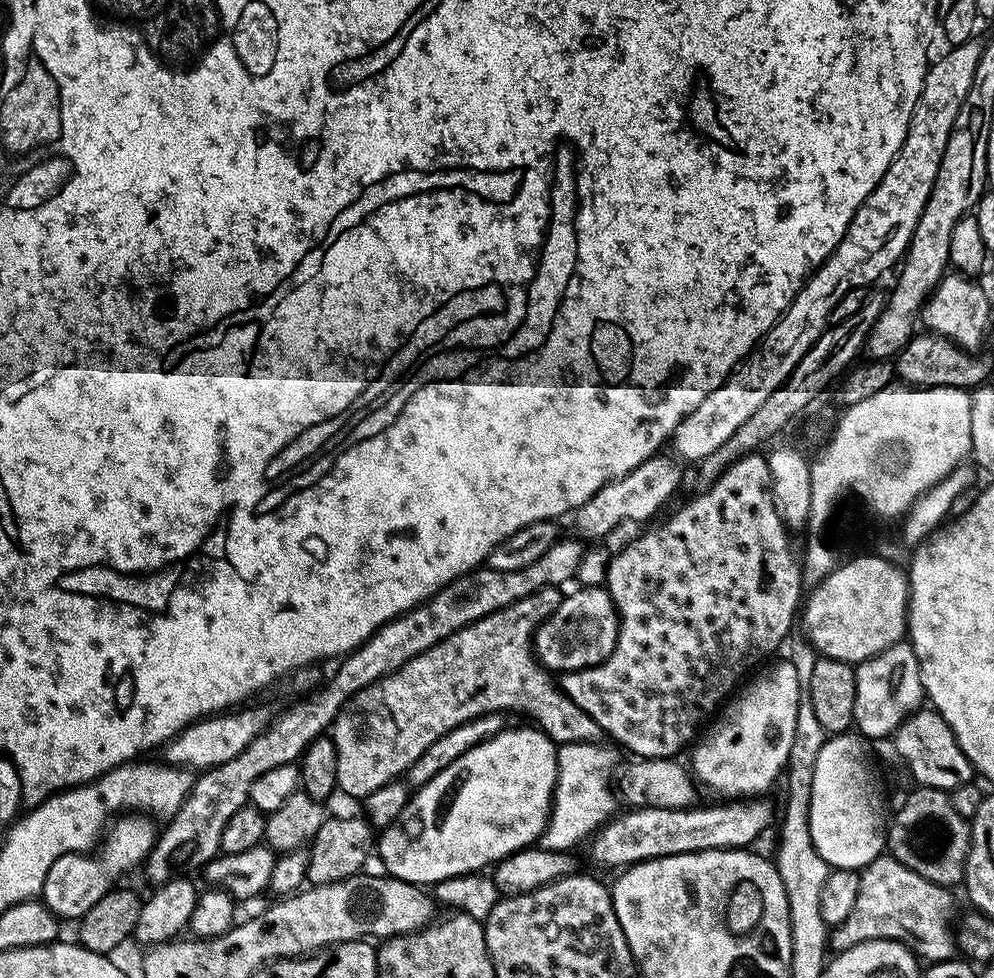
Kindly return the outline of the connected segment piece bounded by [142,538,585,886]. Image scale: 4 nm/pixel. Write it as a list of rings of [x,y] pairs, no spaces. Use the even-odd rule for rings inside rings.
[[[561,538],[556,541],[542,558],[530,562],[530,566],[522,566],[522,570],[494,570],[487,566],[472,569],[457,580],[451,580],[445,588],[439,588],[429,600],[408,612],[395,616],[386,622],[370,638],[349,652],[339,661],[336,673],[315,690],[309,691],[305,700],[292,704],[281,711],[272,724],[238,758],[230,758],[230,762],[222,762],[222,766],[201,771],[192,781],[190,794],[182,802],[178,814],[163,825],[157,835],[156,844],[148,852],[148,859],[142,865],[142,871],[148,875],[149,885],[164,884],[181,875],[191,864],[203,866],[214,859],[220,852],[222,830],[230,817],[249,803],[250,786],[266,774],[266,770],[274,770],[274,766],[296,764],[300,757],[318,737],[331,729],[333,720],[342,710],[342,706],[358,690],[394,674],[406,662],[418,658],[430,646],[450,638],[459,628],[470,626],[530,594],[543,588],[564,586],[564,583],[575,574],[584,560],[585,541],[580,538]]]

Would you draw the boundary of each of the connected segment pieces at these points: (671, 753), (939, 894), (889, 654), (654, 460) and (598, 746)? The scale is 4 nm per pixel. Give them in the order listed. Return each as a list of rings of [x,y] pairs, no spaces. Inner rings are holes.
[[[760,454],[743,456],[741,460],[735,460],[714,483],[700,490],[700,493],[693,500],[686,501],[681,508],[674,509],[668,517],[665,515],[663,519],[656,522],[661,522],[661,524],[653,523],[651,525],[653,528],[649,532],[644,532],[637,540],[630,541],[609,562],[606,587],[612,596],[616,613],[620,616],[618,642],[614,646],[610,658],[606,658],[601,664],[595,664],[593,668],[583,668],[577,672],[563,673],[559,677],[558,683],[574,703],[582,706],[582,710],[586,710],[586,714],[590,714],[590,718],[594,718],[594,722],[598,722],[601,733],[608,735],[609,732],[617,740],[615,743],[621,749],[623,749],[622,747],[629,748],[633,752],[631,754],[633,757],[666,759],[675,757],[677,755],[675,752],[679,748],[686,747],[685,749],[687,749],[693,743],[697,733],[701,731],[705,721],[729,699],[730,693],[741,683],[740,676],[745,675],[744,677],[747,677],[749,675],[748,668],[753,667],[752,669],[755,669],[761,662],[767,661],[769,659],[767,656],[779,644],[781,647],[793,631],[792,619],[795,616],[797,619],[798,609],[802,604],[802,587],[800,583],[802,560],[798,552],[796,556],[795,550],[792,549],[792,540],[788,537],[790,529],[778,514],[771,487],[772,479],[770,478],[767,459],[763,455],[760,456]]]
[[[881,854],[866,865],[860,872],[860,889],[854,906],[842,923],[835,925],[830,932],[830,948],[833,953],[845,952],[867,940],[893,940],[905,944],[917,957],[928,962],[953,959],[957,951],[954,935],[954,916],[952,920],[952,896],[943,884],[935,884],[910,870],[890,854]]]
[[[901,642],[890,646],[855,665],[855,670],[854,724],[861,737],[869,741],[880,740],[883,736],[891,737],[905,717],[923,705],[924,687],[918,670],[918,658],[911,644]]]
[[[664,455],[651,456],[649,460],[642,462],[642,466],[630,470],[630,474],[602,485],[598,494],[591,496],[581,508],[576,509],[574,513],[575,535],[580,538],[604,536],[607,532],[614,531],[623,520],[649,519],[648,521],[651,521],[659,517],[660,507],[679,490],[680,479],[684,476],[683,470],[680,469],[681,461],[671,455],[668,455],[669,457]],[[651,516],[656,517],[651,518]]]
[[[590,740],[557,747],[556,793],[552,795],[552,813],[540,835],[539,847],[551,852],[575,849],[575,844],[583,845],[600,825],[612,819],[617,811],[616,802],[618,803],[617,793],[610,783],[613,769],[618,764],[617,749],[612,748],[607,748],[604,742]]]

